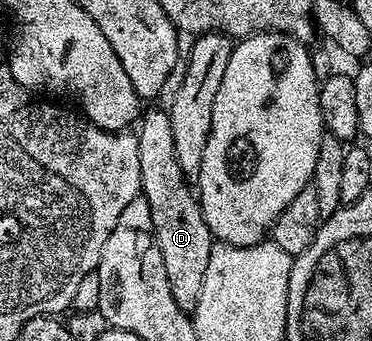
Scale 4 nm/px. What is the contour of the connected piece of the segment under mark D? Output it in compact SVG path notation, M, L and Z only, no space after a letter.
M168 111L149 112L140 117L141 132L139 140L139 162L141 163L141 195L147 198L151 206L151 222L159 242L159 254L163 254L163 267L167 269L167 282L171 282L171 294L175 294L175 302L183 311L193 314L202 297L203 282L206 281L207 264L215 237L204 218L201 202L190 177L183 174L183 166L179 166L179 158L175 154L175 134L171 132L171 118Z

